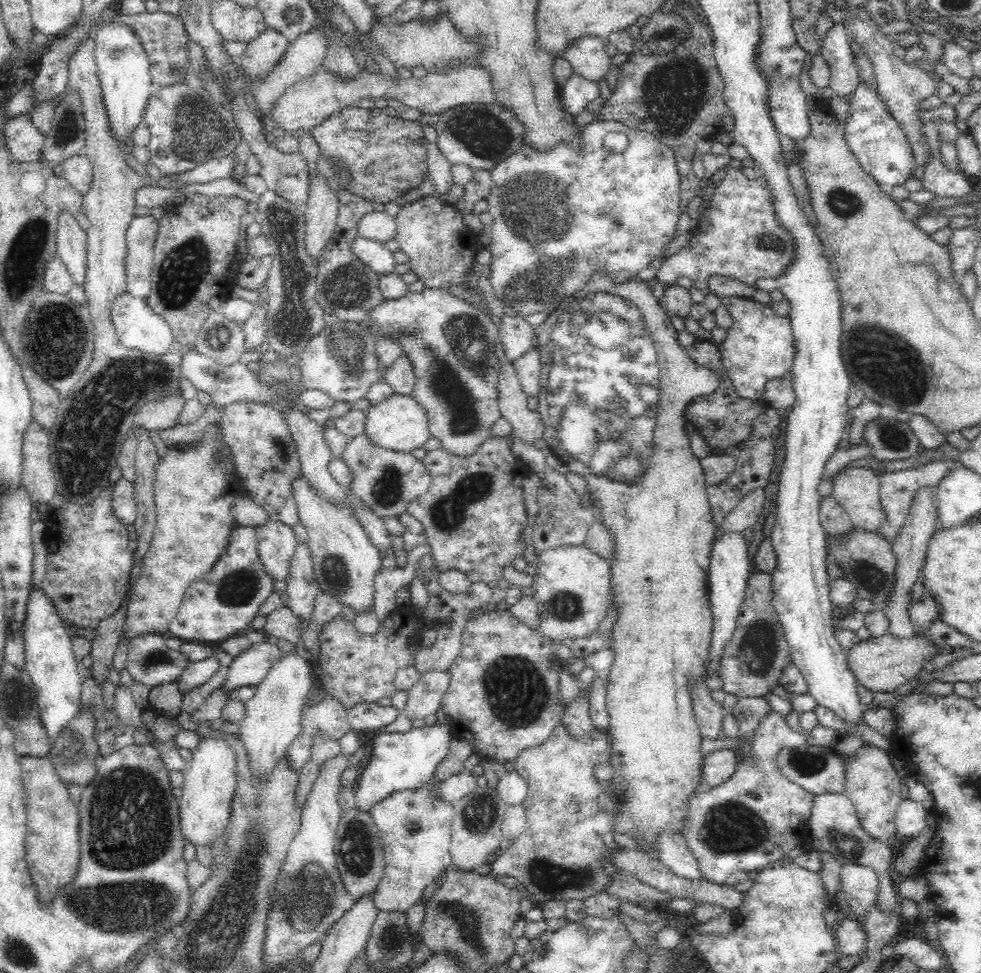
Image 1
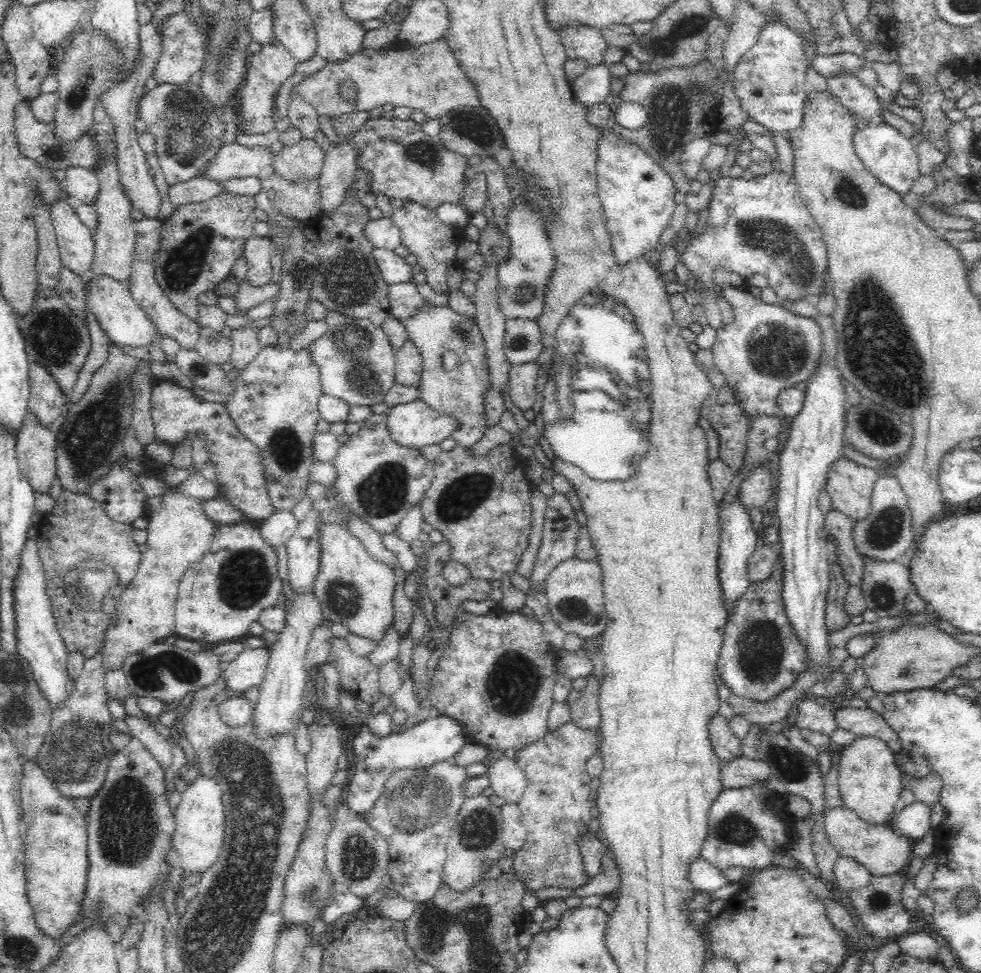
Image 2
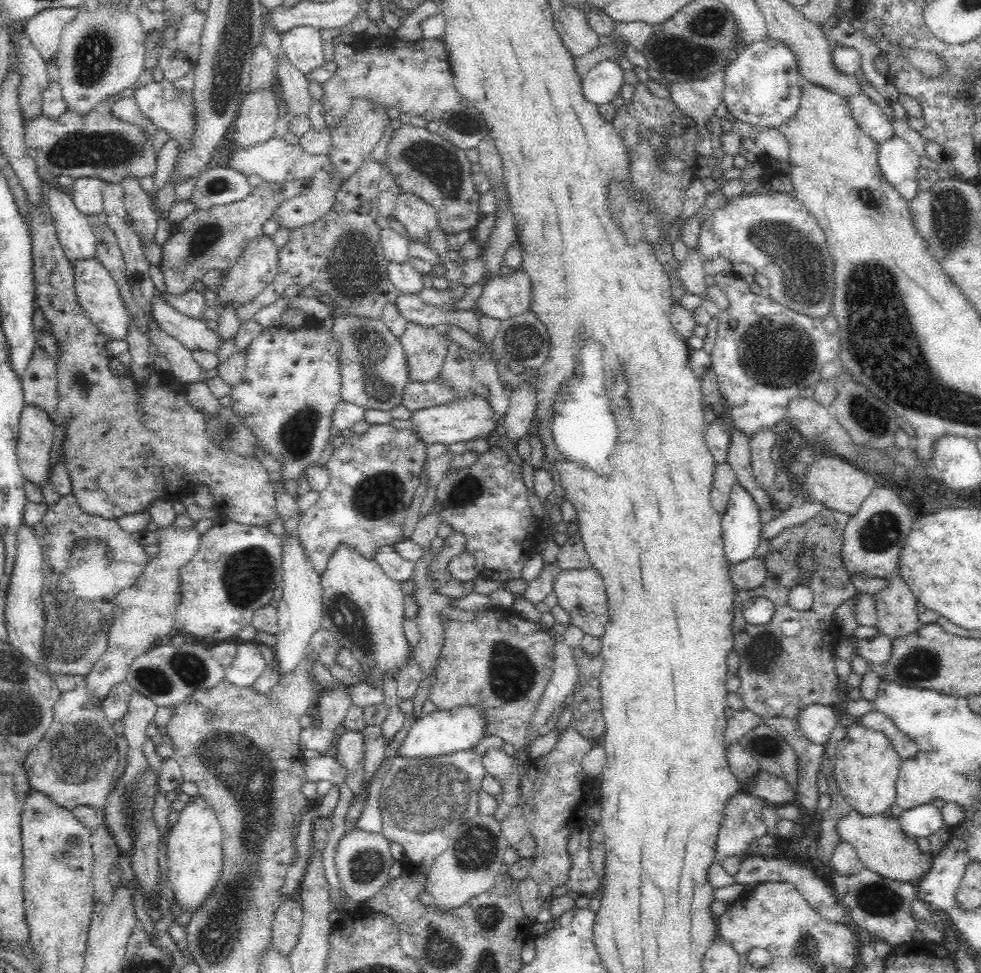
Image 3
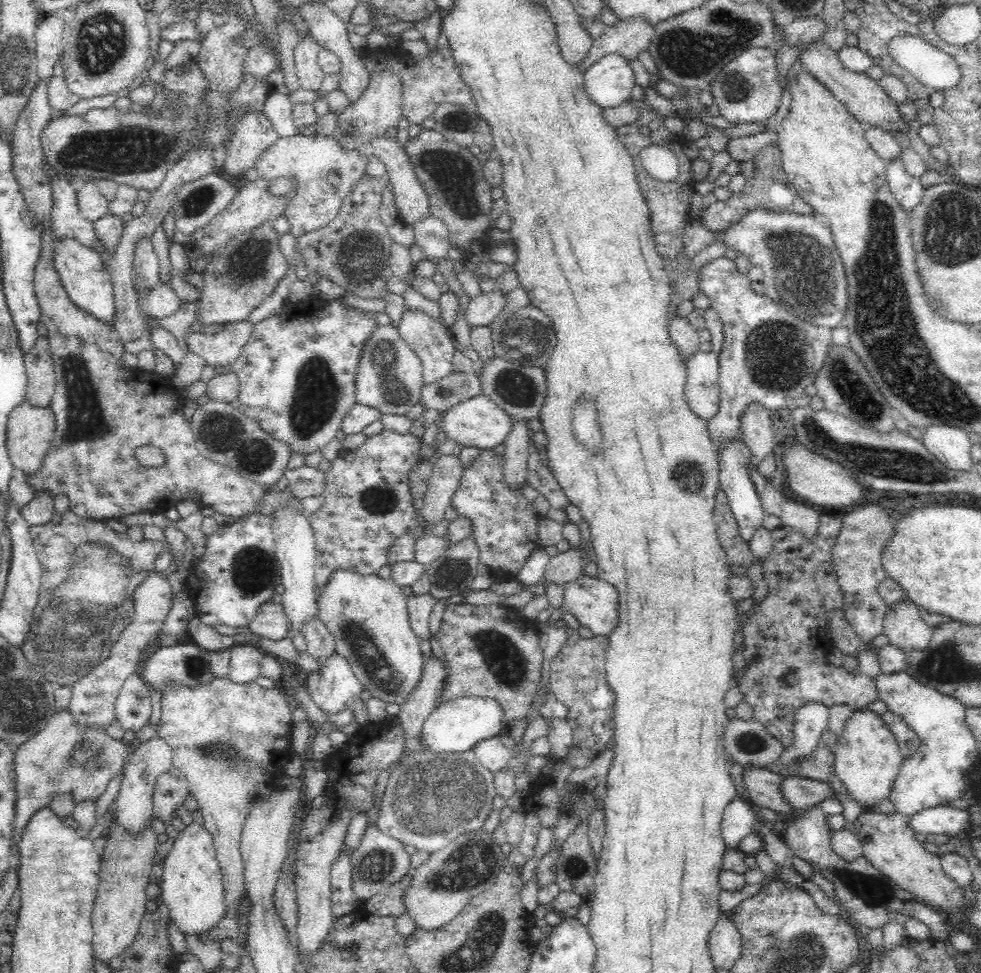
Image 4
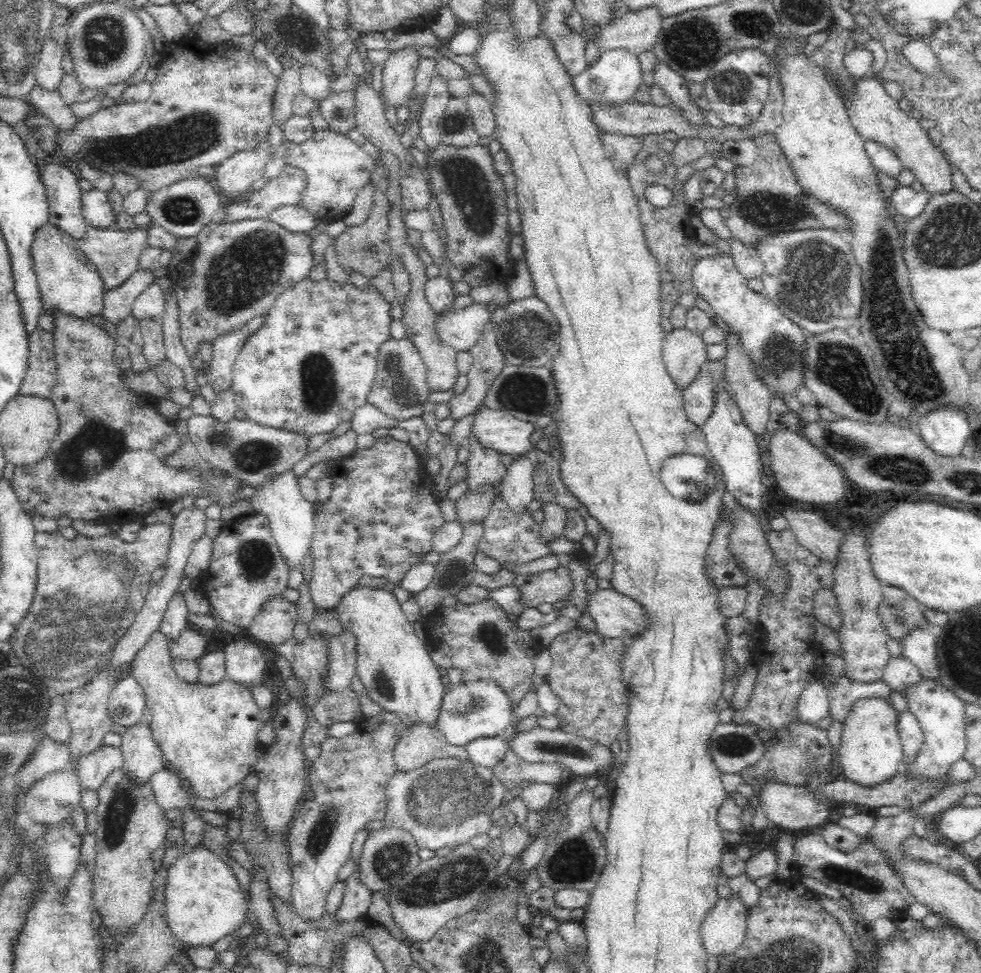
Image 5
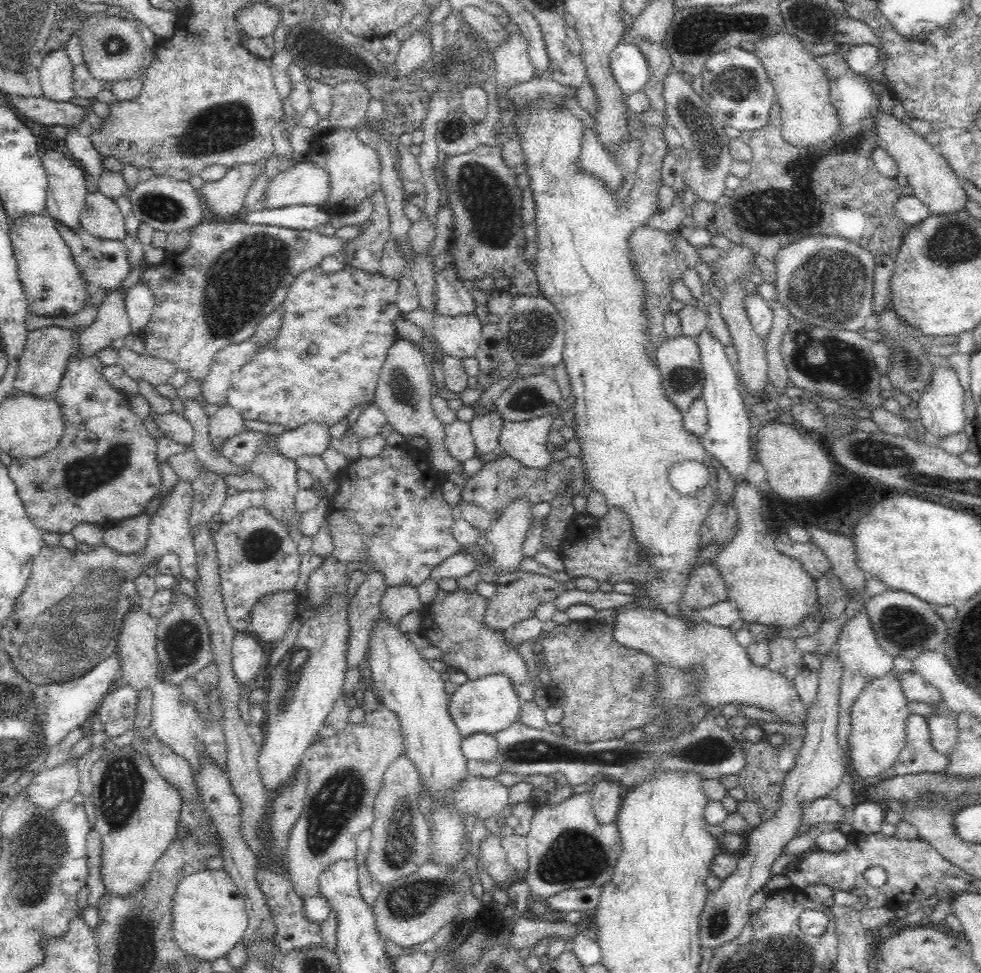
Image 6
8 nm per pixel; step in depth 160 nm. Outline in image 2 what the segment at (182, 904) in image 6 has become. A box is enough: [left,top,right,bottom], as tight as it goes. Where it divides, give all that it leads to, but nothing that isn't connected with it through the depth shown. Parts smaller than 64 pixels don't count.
[171,774,225,875]

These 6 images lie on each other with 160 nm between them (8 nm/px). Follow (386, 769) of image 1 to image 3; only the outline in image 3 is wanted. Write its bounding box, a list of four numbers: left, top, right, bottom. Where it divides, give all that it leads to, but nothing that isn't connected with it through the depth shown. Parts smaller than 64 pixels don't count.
[333,706,484,830]

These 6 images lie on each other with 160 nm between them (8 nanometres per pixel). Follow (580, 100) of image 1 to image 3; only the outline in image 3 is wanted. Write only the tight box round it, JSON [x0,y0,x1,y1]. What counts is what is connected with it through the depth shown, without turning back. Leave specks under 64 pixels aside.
[581,59,625,106]

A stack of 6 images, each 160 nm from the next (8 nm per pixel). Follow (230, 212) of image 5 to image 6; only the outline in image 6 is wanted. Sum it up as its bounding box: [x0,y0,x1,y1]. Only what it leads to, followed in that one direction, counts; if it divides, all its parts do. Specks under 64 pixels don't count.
[257,160,329,209]

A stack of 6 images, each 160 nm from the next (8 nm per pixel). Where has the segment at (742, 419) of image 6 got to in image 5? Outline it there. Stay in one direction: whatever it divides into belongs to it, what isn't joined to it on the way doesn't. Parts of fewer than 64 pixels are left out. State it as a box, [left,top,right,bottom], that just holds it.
[700,378,763,515]

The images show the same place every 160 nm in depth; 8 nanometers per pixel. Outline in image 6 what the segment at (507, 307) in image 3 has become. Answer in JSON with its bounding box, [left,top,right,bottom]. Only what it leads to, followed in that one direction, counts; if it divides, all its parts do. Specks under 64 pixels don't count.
[404,306,483,358]

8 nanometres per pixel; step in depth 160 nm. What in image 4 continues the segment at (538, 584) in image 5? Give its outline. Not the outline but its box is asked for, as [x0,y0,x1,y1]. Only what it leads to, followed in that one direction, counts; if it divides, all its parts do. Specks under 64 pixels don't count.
[540,548,584,585]

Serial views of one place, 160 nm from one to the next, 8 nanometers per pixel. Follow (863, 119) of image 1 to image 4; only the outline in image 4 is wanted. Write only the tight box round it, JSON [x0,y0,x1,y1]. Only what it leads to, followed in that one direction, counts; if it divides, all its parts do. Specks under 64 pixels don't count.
[885,154,924,213]

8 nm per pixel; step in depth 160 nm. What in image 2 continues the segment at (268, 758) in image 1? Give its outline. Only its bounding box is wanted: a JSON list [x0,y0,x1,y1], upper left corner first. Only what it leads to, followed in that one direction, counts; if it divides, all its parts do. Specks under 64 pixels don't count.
[252,593,323,755]

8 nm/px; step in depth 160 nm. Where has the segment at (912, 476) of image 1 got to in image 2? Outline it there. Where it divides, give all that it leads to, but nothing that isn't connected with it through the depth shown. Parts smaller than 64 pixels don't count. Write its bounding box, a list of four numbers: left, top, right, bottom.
[852,475,912,566]

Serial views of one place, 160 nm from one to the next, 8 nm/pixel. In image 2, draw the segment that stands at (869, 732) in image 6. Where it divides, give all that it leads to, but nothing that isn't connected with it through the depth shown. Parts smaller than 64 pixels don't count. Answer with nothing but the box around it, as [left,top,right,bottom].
[838,737,903,825]

